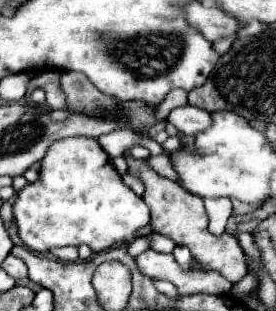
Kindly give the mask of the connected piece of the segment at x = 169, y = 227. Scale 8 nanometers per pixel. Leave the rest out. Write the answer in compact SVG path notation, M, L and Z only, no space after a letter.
M128 151L124 153L124 159L128 163L128 173L138 175L146 187L144 193L144 201L150 207L152 219L152 231L162 233L166 237L170 237L172 241L176 241L176 245L184 245L190 249L190 253L194 255L194 259L200 263L202 271L216 271L222 277L226 277L230 283L238 283L244 275L246 275L246 261L244 261L244 251L238 243L238 239L230 233L222 233L222 235L212 235L208 231L208 215L202 203L202 197L196 197L194 193L188 193L184 187L180 187L178 183L160 177L144 159L134 159Z

